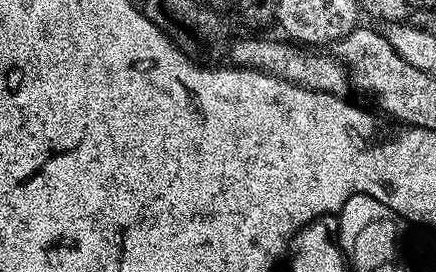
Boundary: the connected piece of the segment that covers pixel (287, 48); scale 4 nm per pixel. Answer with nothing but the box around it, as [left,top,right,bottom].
[229,37,350,95]

